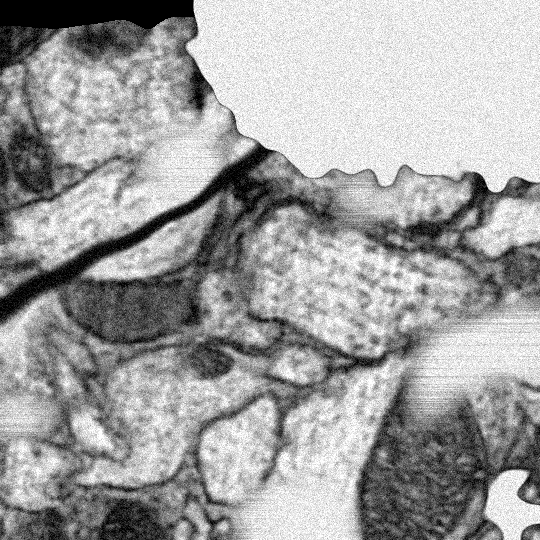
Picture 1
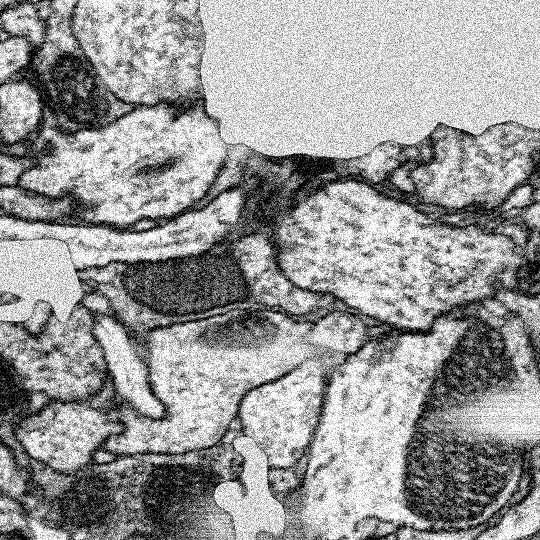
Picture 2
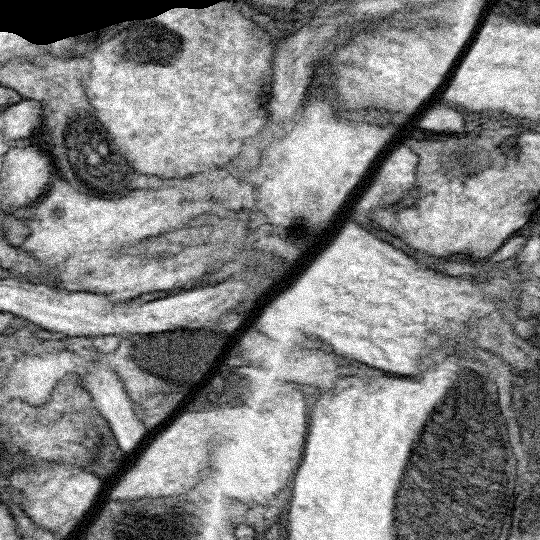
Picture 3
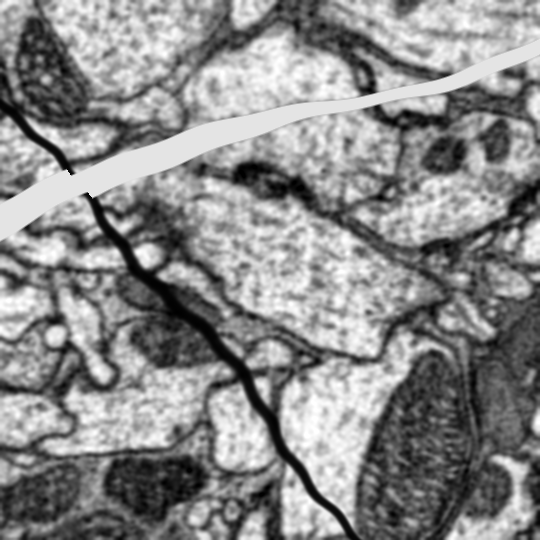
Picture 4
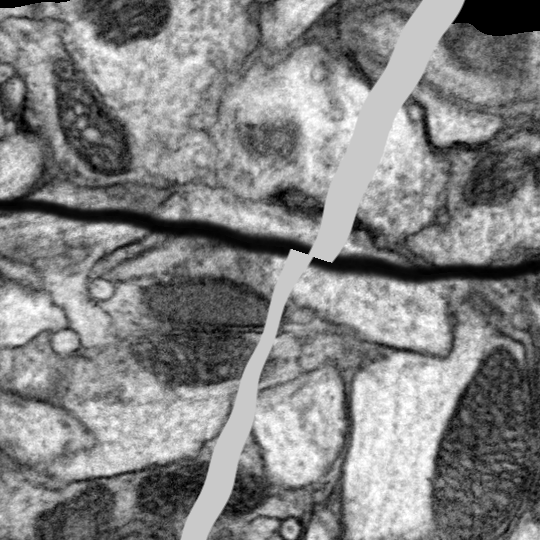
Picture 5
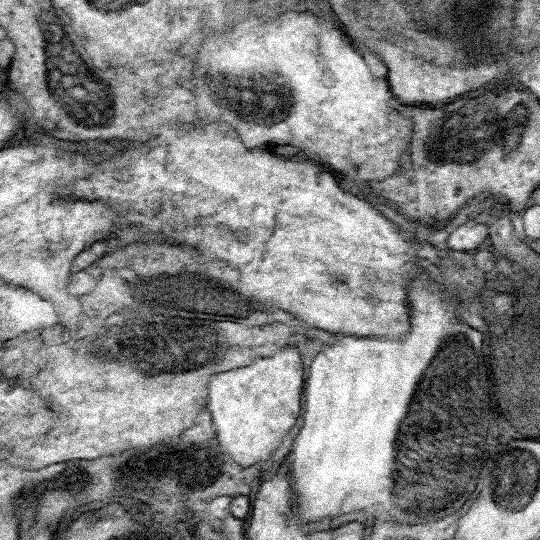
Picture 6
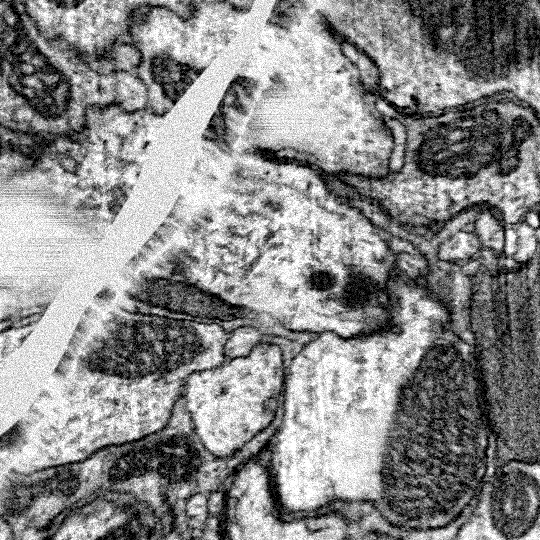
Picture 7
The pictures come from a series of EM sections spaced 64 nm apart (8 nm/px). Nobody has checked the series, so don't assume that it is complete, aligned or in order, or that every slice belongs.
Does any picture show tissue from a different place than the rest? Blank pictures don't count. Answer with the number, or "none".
none

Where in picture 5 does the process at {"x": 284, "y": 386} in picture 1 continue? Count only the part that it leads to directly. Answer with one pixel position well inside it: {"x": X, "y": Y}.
{"x": 180, "y": 387}

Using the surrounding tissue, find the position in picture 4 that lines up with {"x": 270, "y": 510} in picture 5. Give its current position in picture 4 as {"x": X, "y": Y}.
{"x": 214, "y": 491}

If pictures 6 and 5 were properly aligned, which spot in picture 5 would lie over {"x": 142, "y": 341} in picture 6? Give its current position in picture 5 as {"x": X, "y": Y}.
{"x": 161, "y": 354}

